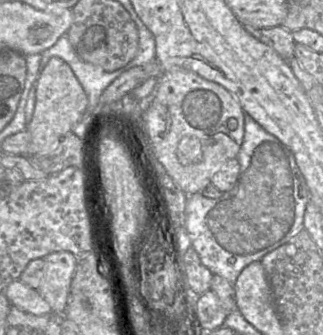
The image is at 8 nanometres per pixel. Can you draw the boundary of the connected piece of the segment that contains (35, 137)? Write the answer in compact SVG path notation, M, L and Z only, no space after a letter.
M49 58L41 68L35 87L35 105L26 131L31 136L33 154L46 154L82 120L88 105L87 95L71 67L60 58Z

